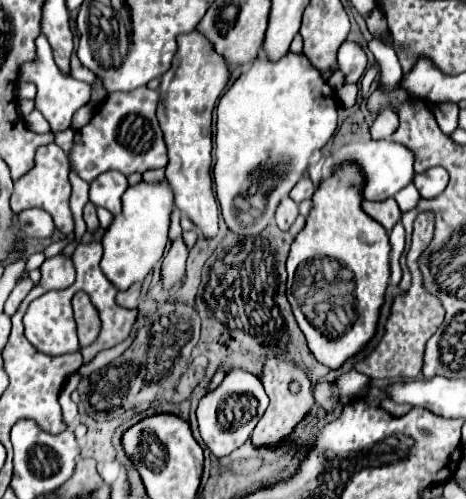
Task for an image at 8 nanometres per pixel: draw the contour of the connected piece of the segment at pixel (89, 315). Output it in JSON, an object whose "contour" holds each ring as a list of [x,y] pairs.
{"contour":[[[75,294],[75,322],[77,322],[77,336],[79,336],[79,344],[81,348],[87,346],[89,342],[95,340],[97,332],[99,332],[99,318],[95,316],[95,308],[93,304],[89,304],[87,294]]]}

